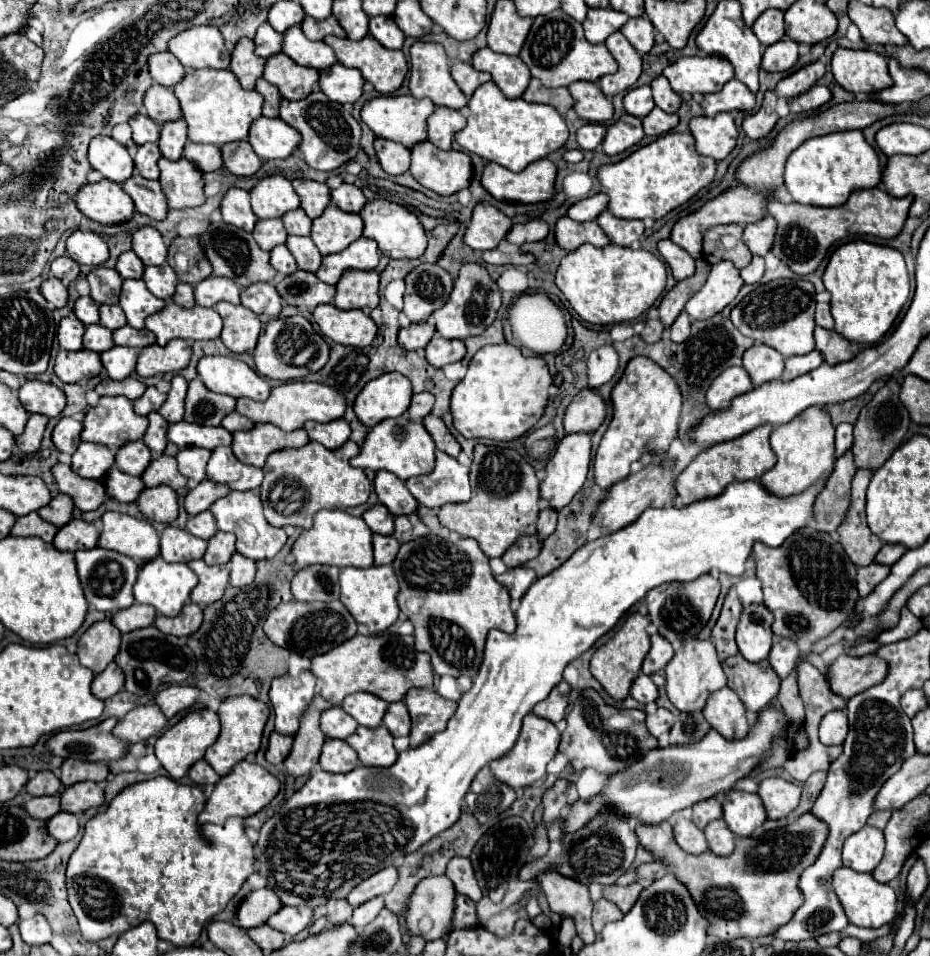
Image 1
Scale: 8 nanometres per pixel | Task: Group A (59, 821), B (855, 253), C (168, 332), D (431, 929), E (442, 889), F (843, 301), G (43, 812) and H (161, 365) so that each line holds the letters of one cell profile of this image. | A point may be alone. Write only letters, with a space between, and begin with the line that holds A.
A
B F
C
D E
G
H

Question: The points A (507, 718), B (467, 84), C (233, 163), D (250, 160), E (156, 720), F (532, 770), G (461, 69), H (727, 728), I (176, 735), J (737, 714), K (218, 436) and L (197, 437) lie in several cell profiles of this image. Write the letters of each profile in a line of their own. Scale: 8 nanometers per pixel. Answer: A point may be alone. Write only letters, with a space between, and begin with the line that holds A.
A
B G
C D
E
F
H J
I
K L

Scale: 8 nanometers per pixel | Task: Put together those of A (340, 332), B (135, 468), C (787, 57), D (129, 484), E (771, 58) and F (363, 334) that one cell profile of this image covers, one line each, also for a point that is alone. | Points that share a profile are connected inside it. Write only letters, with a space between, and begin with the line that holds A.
A F
B
C E
D

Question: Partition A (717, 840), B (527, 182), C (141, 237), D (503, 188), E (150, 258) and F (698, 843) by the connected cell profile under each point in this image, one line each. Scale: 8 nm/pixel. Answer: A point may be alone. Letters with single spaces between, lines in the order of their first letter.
A
B D
C E
F

